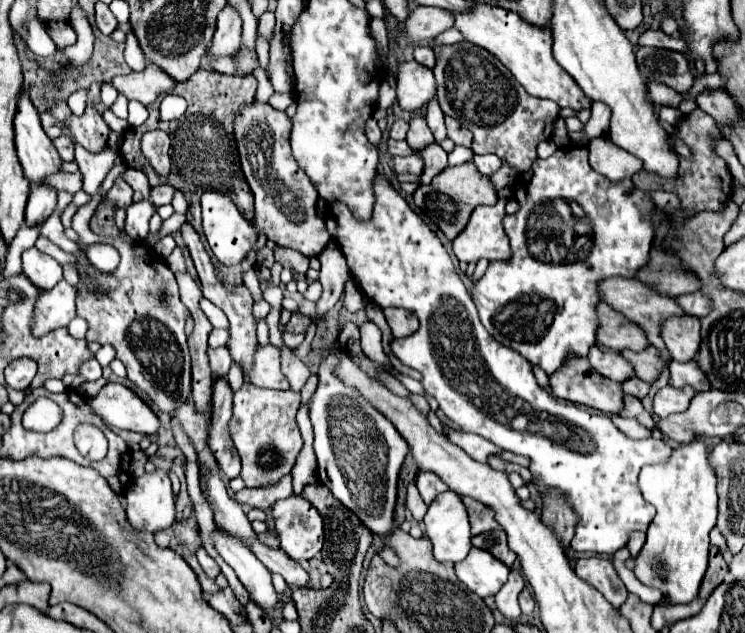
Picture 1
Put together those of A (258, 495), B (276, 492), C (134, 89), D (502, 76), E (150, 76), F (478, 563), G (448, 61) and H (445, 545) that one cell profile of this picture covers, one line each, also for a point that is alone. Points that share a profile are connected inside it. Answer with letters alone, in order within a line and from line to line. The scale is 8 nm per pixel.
A B
C E
D G
F
H

